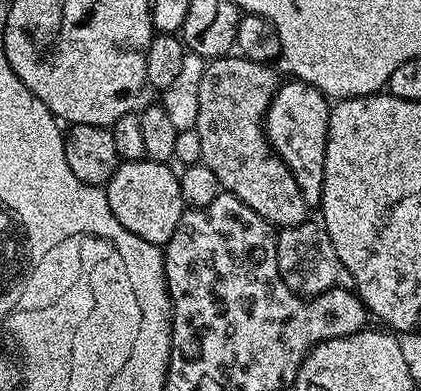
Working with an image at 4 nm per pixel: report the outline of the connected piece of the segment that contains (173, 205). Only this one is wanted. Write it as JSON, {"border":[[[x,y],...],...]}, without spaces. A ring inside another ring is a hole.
{"border":[[[127,160],[119,163],[112,178],[104,186],[108,206],[112,210],[112,214],[116,214],[116,222],[120,222],[120,226],[124,226],[124,230],[144,238],[144,242],[152,242],[159,246],[166,245],[182,217],[184,205],[180,194],[179,173],[173,172],[172,169],[170,164],[161,164],[155,160]]]}

